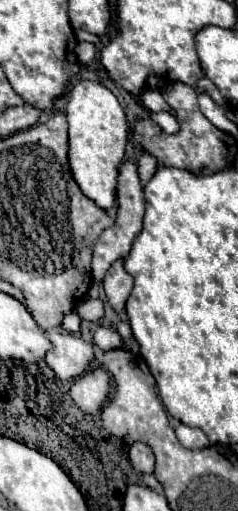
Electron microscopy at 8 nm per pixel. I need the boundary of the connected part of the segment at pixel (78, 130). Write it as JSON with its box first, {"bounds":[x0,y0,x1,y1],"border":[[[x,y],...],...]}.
{"bounds":[66,80,128,210],"border":[[[78,80],[68,98],[66,108],[68,134],[70,134],[70,168],[80,190],[92,198],[100,208],[108,210],[116,204],[116,178],[118,168],[124,162],[128,142],[128,122],[118,98],[102,84],[94,80]]]}

